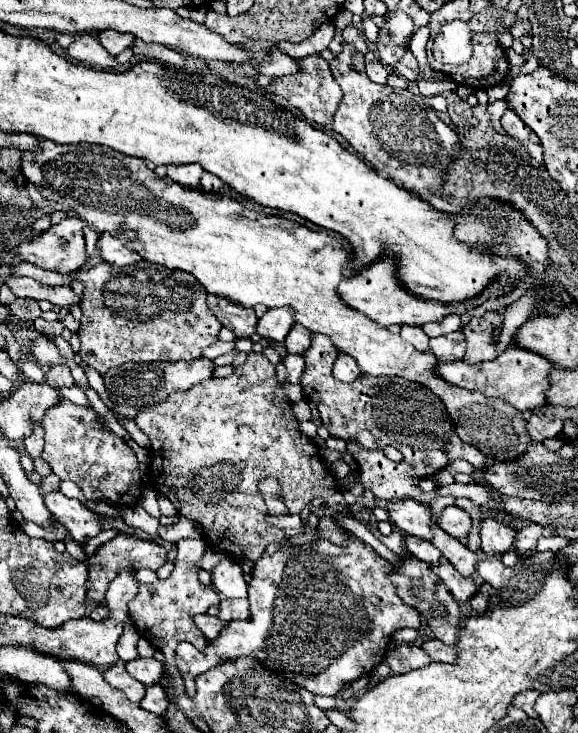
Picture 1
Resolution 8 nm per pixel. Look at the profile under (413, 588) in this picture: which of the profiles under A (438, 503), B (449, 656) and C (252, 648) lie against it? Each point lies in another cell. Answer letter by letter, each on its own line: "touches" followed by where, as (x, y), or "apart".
A: apart
B: touches (443, 641)
C: touches (401, 598)

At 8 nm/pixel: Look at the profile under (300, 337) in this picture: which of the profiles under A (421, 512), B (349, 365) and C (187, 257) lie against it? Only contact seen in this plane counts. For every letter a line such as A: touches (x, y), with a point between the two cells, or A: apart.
A: apart
B: apart
C: touches (303, 326)

